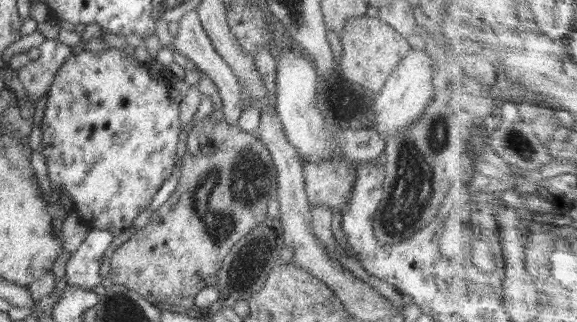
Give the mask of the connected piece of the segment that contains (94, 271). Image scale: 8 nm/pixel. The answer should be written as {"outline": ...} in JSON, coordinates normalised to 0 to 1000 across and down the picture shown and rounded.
{"outline":[[[159,708],[114,814],[116,885],[173,901],[184,876],[173,854],[177,820],[170,804],[182,795],[180,780],[191,767],[194,748],[196,733],[191,717]]]}

